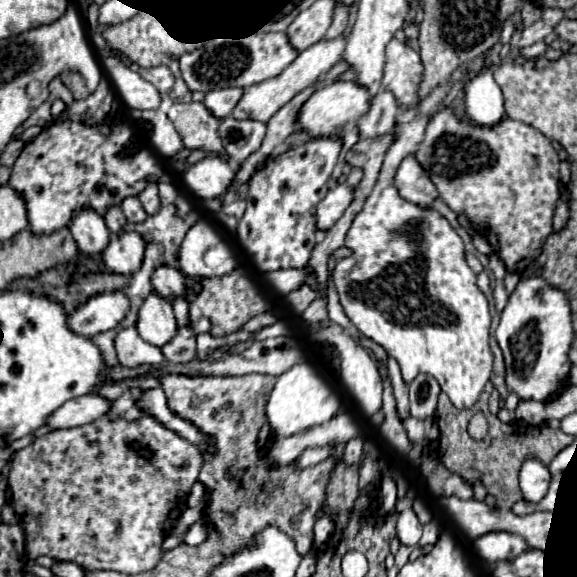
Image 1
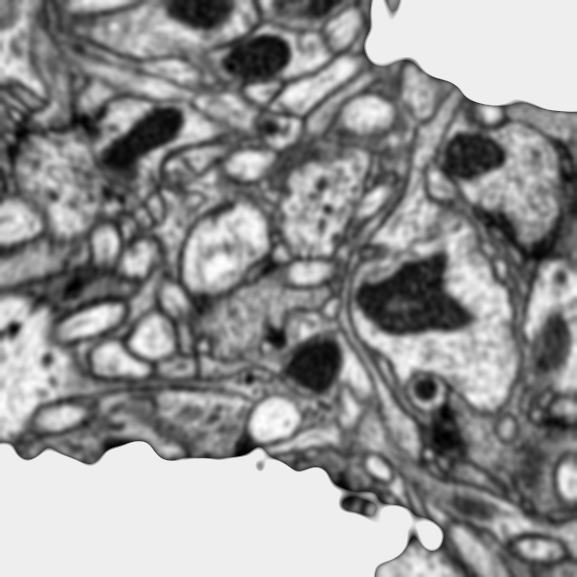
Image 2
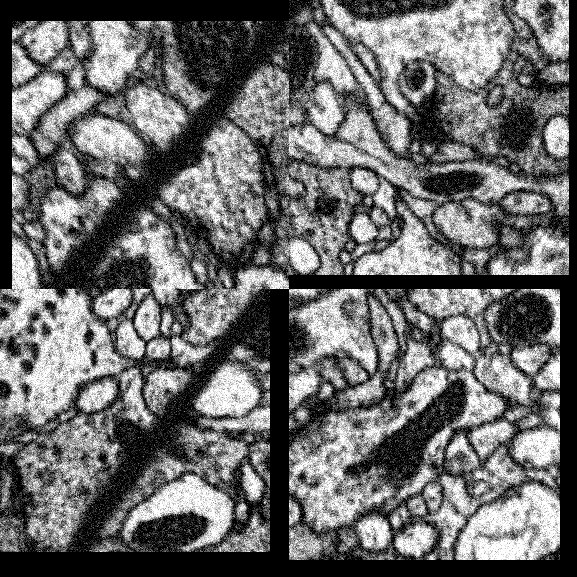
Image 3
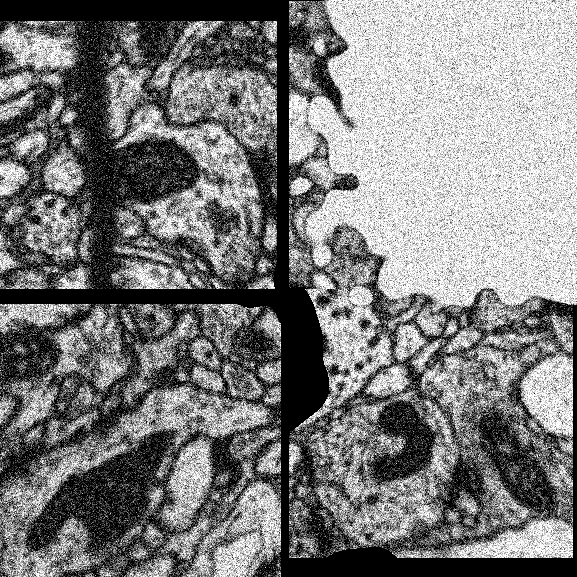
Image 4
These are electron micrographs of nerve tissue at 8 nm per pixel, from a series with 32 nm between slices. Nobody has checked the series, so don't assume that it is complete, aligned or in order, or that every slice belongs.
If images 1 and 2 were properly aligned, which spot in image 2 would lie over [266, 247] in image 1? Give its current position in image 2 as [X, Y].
[298, 235]

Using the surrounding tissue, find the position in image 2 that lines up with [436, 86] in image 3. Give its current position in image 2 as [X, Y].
[447, 402]

